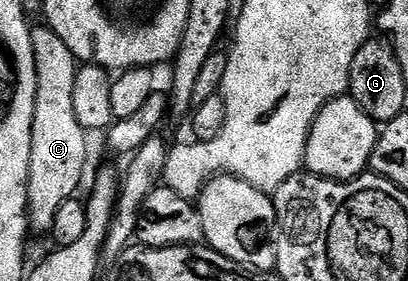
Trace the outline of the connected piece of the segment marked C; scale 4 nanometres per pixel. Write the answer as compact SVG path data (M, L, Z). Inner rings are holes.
M46 24L32 28L33 59L37 67L37 95L33 111L33 135L31 158L27 176L27 216L30 228L43 235L50 234L53 215L65 199L76 196L75 188L83 177L87 165L88 130L77 123L77 111L73 111L73 83L77 58L61 43L61 39Z

